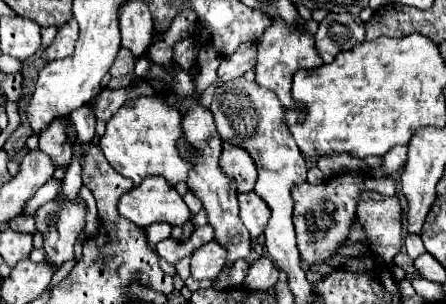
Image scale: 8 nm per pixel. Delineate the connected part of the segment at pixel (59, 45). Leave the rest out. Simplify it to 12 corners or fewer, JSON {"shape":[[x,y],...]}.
{"shape":[[72,18],[58,30],[44,58],[58,60],[74,52],[78,22]]}

